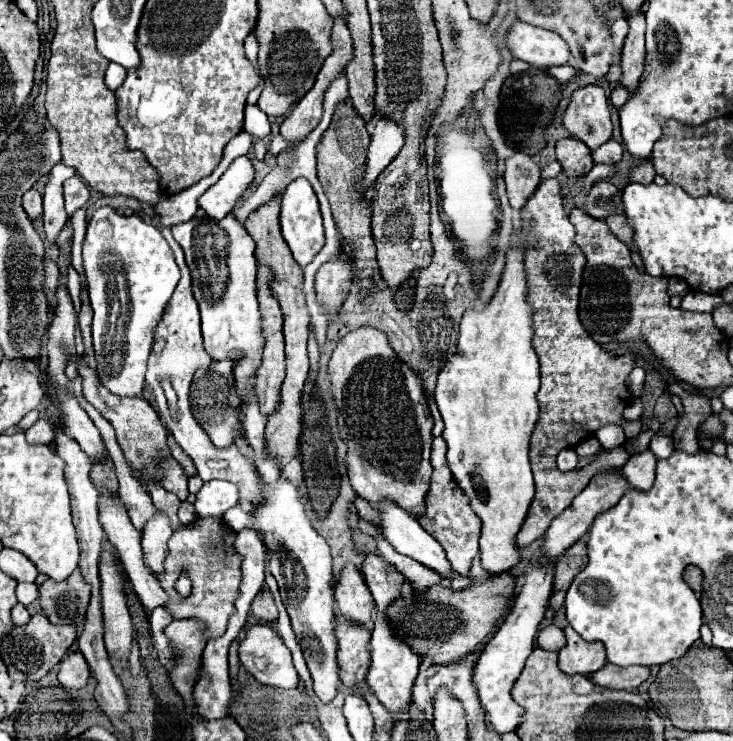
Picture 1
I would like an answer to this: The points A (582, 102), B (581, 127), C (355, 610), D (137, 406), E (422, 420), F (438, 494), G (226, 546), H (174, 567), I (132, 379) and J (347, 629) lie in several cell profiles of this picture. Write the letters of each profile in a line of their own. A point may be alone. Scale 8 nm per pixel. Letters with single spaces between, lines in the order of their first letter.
A B
C
D
E
F
G H
I
J

